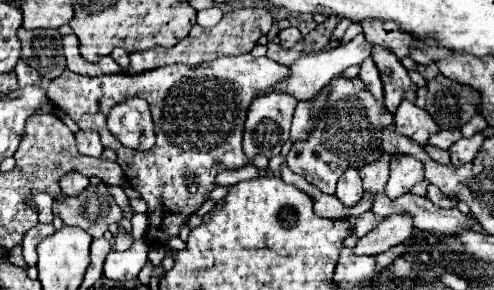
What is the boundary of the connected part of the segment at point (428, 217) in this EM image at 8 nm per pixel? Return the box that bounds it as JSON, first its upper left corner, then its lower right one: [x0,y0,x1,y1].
[371,194,477,234]

